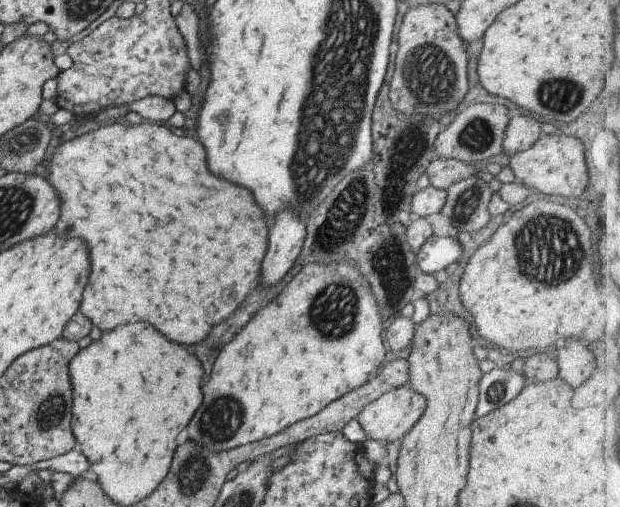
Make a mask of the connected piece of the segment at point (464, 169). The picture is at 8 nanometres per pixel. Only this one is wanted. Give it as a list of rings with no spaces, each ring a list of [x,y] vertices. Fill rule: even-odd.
[[[436,159],[430,162],[426,174],[428,174],[430,185],[446,190],[450,184],[462,178],[474,177],[479,168],[481,168],[480,165],[473,163],[456,162],[456,160],[442,162]]]

